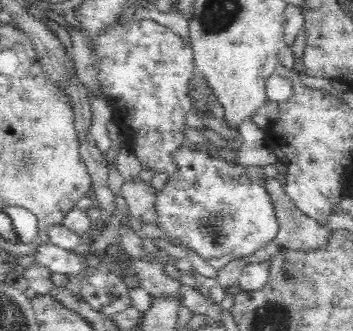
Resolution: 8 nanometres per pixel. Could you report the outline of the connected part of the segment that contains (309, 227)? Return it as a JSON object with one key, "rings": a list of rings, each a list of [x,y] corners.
{"rings":[[[271,173],[265,178],[265,188],[277,215],[279,252],[284,249],[313,251],[328,244],[331,229],[324,226],[326,220],[320,222],[301,212],[285,192],[284,185]]]}

